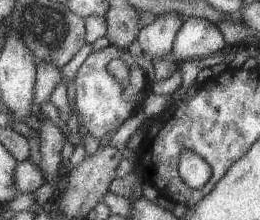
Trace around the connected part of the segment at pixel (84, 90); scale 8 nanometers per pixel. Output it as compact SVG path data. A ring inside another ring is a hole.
M111 44L97 50L97 52L91 51L87 55L76 71L73 84L75 86L75 108L77 108L77 114L79 114L79 120L81 120L85 130L98 139L102 138L107 132L113 132L138 108L141 108L142 101L148 94L149 85L144 70L137 66L136 61L129 55L127 49L120 49ZM115 58L121 60L129 69L130 79L126 86L115 80L106 69L106 65Z

